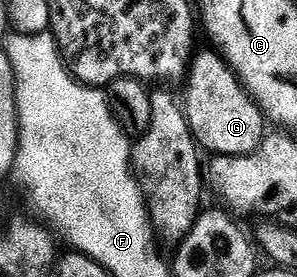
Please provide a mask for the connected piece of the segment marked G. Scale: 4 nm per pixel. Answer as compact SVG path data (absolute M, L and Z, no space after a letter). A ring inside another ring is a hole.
M198 50L189 60L185 101L183 110L185 120L198 148L205 147L214 156L249 155L267 134L267 120L264 111L257 106L241 80L216 50ZM189 83L189 84L188 84Z

